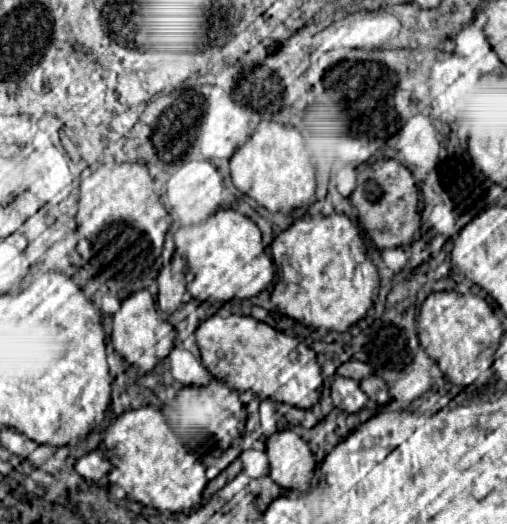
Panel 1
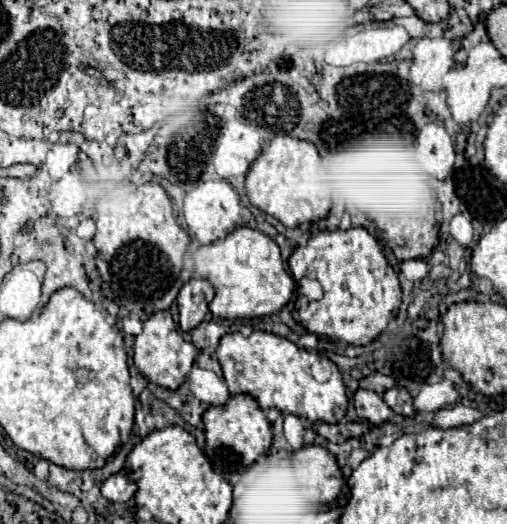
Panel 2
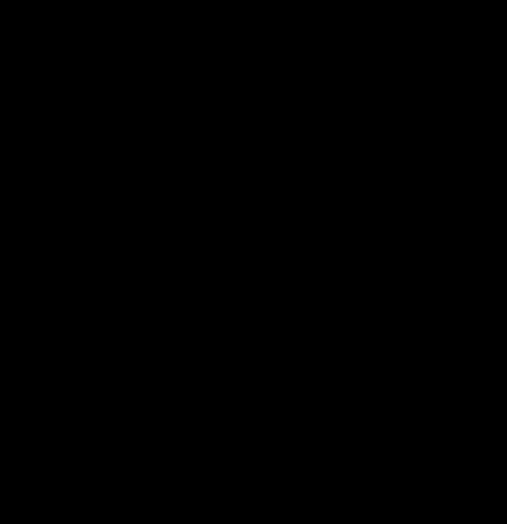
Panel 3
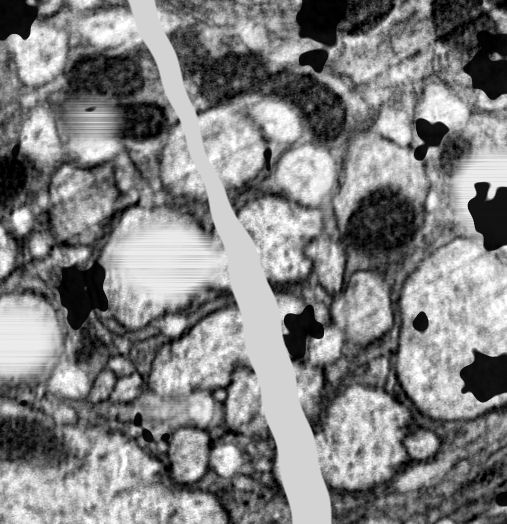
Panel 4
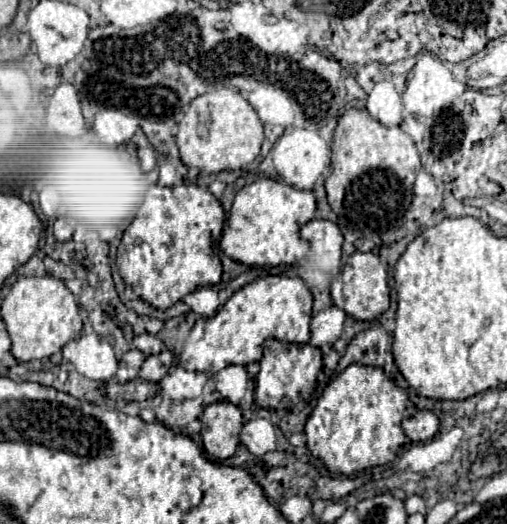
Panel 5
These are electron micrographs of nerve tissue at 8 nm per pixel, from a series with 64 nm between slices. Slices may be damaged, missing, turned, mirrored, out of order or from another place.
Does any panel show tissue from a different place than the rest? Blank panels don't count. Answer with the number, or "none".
none

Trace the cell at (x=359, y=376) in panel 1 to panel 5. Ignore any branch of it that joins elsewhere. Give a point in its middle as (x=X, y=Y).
(x=150, y=344)

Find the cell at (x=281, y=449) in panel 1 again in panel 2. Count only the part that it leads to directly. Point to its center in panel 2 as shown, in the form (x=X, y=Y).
(x=318, y=480)

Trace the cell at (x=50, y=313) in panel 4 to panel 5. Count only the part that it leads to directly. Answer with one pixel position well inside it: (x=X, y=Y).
(x=40, y=313)

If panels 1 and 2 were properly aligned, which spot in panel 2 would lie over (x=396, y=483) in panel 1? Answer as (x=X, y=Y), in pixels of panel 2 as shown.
(x=424, y=496)

